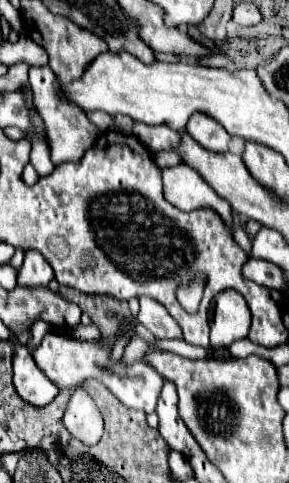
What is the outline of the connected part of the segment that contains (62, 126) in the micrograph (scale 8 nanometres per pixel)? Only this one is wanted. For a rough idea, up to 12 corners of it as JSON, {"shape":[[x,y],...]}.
{"shape":[[31,67],[53,163],[79,161],[99,129],[61,99],[55,73]]}

